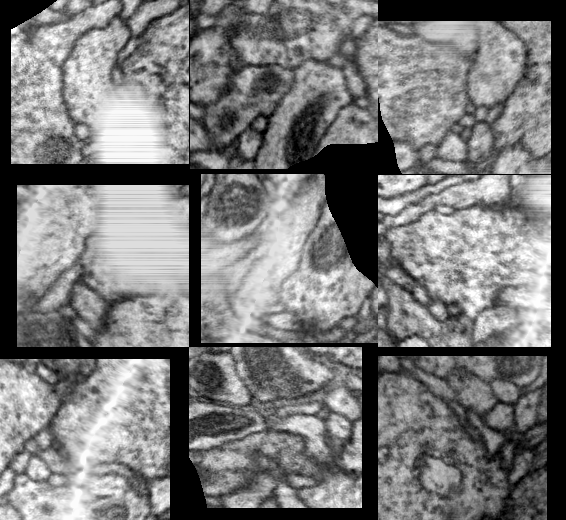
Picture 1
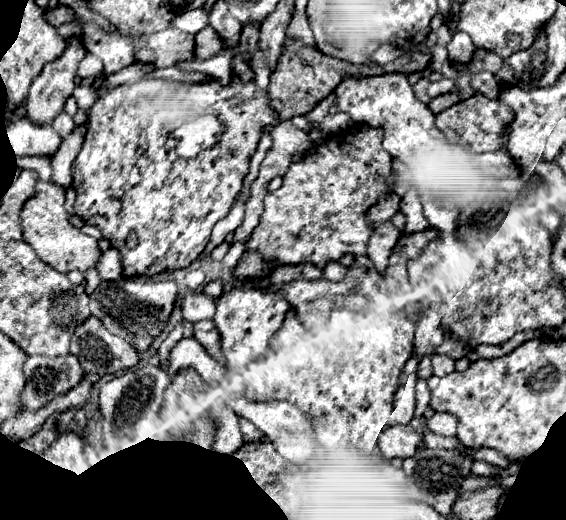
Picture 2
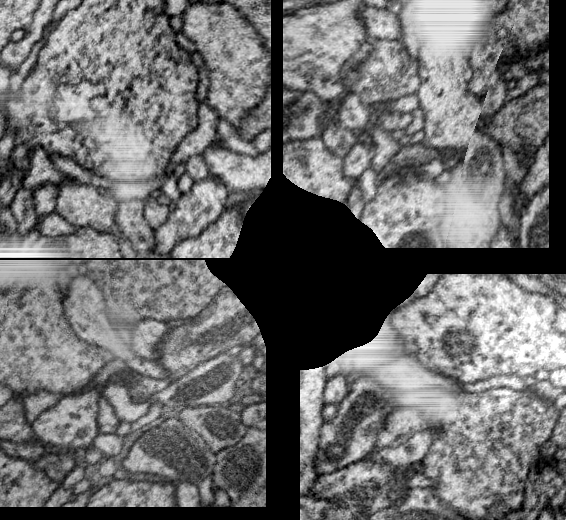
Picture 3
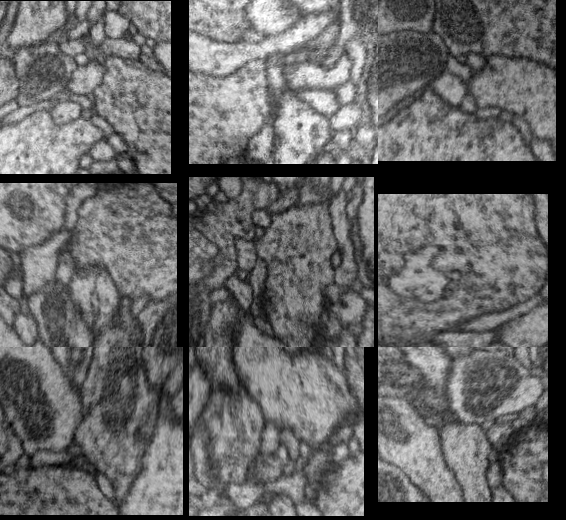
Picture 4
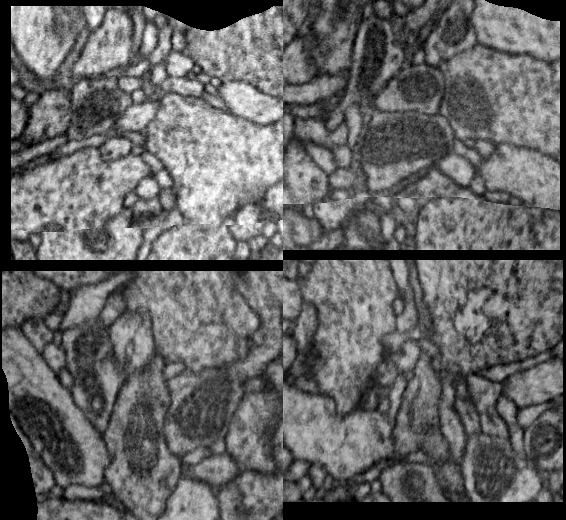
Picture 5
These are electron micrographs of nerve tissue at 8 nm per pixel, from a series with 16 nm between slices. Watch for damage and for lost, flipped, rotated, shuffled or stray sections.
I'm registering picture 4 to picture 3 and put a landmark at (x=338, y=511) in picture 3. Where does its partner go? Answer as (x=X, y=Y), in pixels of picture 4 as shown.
(x=115, y=396)

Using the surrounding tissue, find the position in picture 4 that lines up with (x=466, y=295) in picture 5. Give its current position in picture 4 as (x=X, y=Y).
(x=401, y=256)

